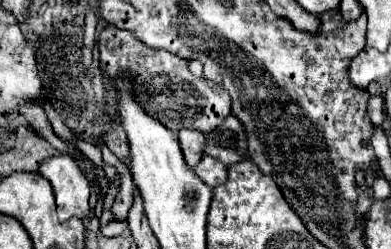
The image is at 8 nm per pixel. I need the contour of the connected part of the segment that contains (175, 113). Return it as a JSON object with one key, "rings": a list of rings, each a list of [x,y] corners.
{"rings":[[[106,26],[98,36],[98,50],[100,50],[100,66],[106,78],[106,116],[110,118],[110,132],[106,136],[106,146],[126,162],[126,140],[122,138],[122,126],[118,126],[118,106],[114,98],[114,74],[118,70],[134,70],[138,78],[134,78],[134,90],[138,94],[138,102],[142,102],[142,108],[148,114],[154,114],[168,130],[182,130],[192,128],[208,134],[216,126],[220,126],[226,116],[230,114],[230,94],[222,88],[210,82],[208,78],[196,78],[188,70],[188,60],[170,54],[166,50],[154,50],[148,48],[144,42],[138,42],[134,34],[128,30],[118,30],[114,26]]]}

